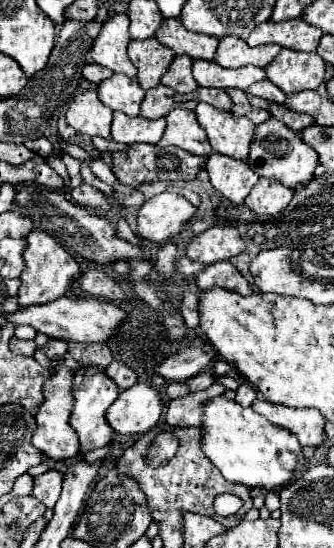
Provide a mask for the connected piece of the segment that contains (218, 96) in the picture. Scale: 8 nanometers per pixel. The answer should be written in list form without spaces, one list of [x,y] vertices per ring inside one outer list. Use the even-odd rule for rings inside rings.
[[[196,88],[190,94],[176,94],[176,102],[188,102],[188,100],[196,100],[196,102],[208,102],[220,110],[230,110],[232,108],[232,98],[218,88]]]

